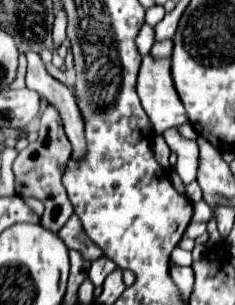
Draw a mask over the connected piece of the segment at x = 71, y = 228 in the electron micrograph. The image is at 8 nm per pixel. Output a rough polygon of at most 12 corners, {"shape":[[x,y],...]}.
{"shape":[[79,217],[71,219],[57,235],[69,249],[95,261],[103,251],[87,237]]}

